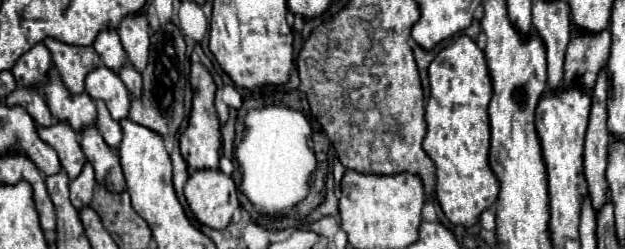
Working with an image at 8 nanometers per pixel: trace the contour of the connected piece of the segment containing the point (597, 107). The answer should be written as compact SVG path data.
M603 68L597 76L597 82L591 92L591 116L585 136L585 178L589 184L589 196L593 200L593 208L599 208L603 200L607 200L607 154L609 154L609 130L607 130L607 94L609 94L609 78Z

